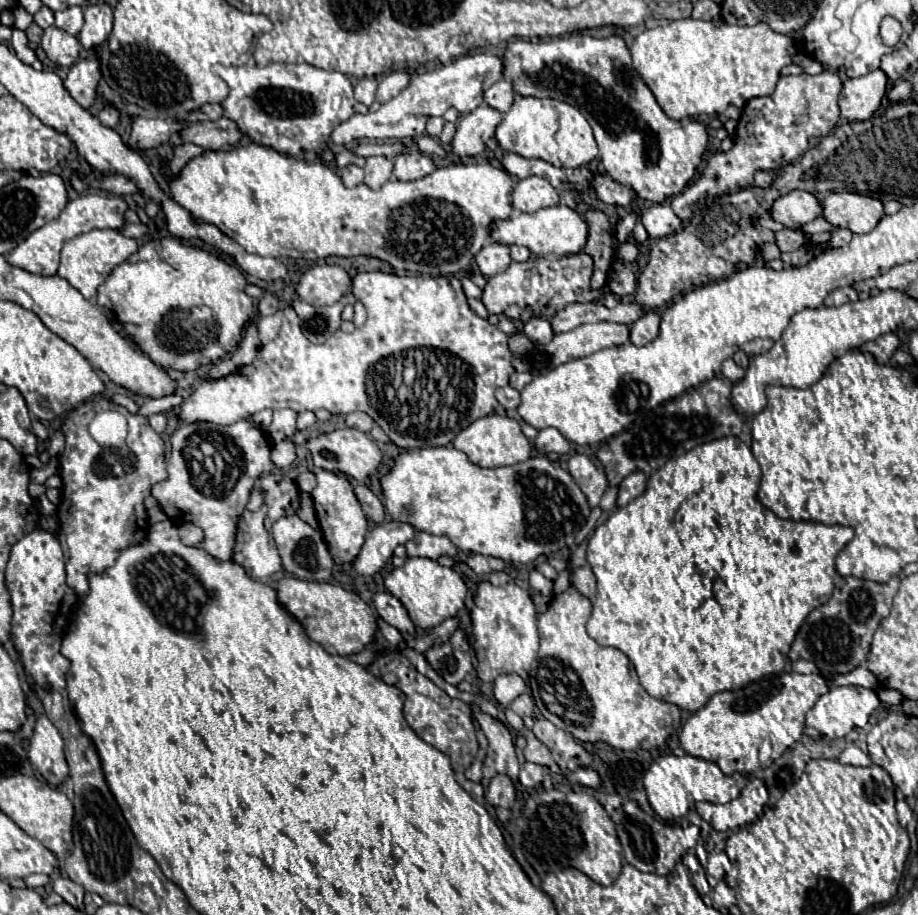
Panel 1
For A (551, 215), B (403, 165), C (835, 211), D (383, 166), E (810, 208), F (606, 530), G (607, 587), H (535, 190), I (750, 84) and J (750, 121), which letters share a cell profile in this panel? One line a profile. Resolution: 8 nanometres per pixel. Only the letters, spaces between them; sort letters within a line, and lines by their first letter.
A
B
C
D
E
F G
H
I
J

